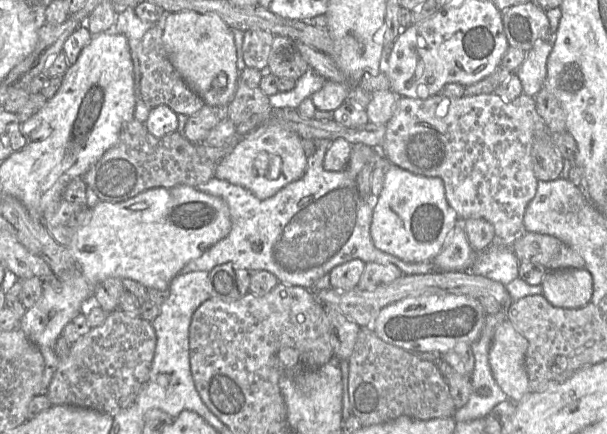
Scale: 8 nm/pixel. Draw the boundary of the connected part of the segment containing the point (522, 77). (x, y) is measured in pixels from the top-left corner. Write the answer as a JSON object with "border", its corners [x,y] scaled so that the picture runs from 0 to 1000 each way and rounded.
{"border":[[[909,78],[909,92],[895,92],[886,88],[880,106],[867,122],[867,131],[855,157],[848,164],[858,194],[862,214],[881,226],[883,217],[891,207],[898,194],[900,166],[901,166],[901,136],[911,111],[913,85]]]}

